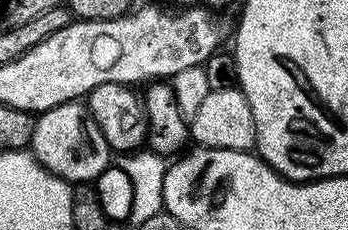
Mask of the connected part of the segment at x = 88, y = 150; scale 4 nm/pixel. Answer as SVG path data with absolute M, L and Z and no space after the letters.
M70 101L38 114L29 149L40 165L44 165L50 173L62 177L68 183L94 182L95 177L101 175L101 171L105 171L113 161L113 150L105 143L105 135L101 135L101 127L97 127L86 104L79 101Z

